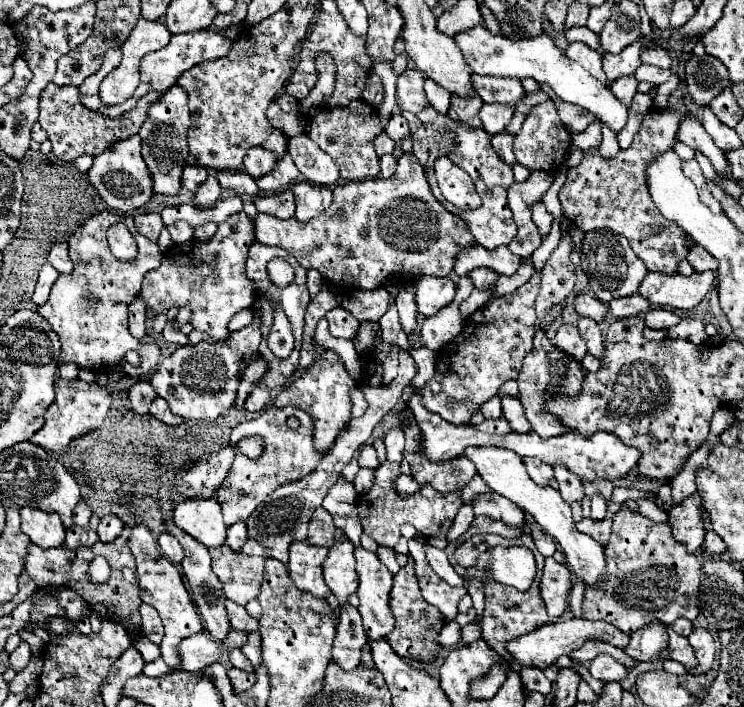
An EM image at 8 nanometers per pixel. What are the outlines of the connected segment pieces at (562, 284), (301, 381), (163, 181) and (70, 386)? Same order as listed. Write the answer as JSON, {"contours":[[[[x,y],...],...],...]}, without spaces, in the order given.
{"contours":[[[[561,235],[561,243],[557,249],[551,253],[551,257],[545,263],[545,269],[541,271],[541,289],[535,301],[535,311],[537,311],[537,321],[535,325],[539,327],[545,319],[545,313],[567,299],[567,295],[575,287],[575,267],[569,261],[571,255],[571,239],[569,235]]],[[[329,351],[323,355],[323,359],[315,361],[309,369],[305,369],[299,379],[295,379],[291,385],[283,387],[281,393],[273,399],[273,403],[277,407],[293,405],[293,407],[299,407],[299,409],[311,413],[311,417],[315,417],[315,447],[327,449],[337,439],[339,429],[347,423],[347,417],[351,411],[349,391],[355,387],[357,387],[357,383],[347,375],[343,361],[337,359],[335,351]]],[[[171,87],[163,97],[151,105],[149,117],[145,125],[139,129],[143,139],[143,161],[149,167],[153,179],[153,193],[163,195],[177,195],[181,189],[181,173],[187,165],[187,129],[189,129],[189,107],[187,107],[187,93],[181,87]]],[[[59,379],[55,383],[55,401],[45,411],[45,425],[29,441],[33,445],[41,445],[47,451],[63,453],[69,449],[71,441],[103,427],[105,419],[111,413],[111,403],[113,403],[113,397],[99,383],[85,383],[81,379],[75,379],[75,381]]]]}

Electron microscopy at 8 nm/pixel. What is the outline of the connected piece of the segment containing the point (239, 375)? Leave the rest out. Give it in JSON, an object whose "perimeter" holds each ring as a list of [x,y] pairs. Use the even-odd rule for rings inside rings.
{"perimeter":[[[255,309],[253,323],[239,331],[233,331],[225,341],[209,343],[201,341],[197,345],[183,345],[177,351],[159,363],[149,383],[163,397],[175,415],[183,419],[209,419],[215,421],[219,415],[229,411],[235,405],[237,387],[245,375],[245,369],[261,357],[261,311]]]}

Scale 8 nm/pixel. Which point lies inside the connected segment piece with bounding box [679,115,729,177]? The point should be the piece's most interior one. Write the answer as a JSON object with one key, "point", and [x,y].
{"point":[691,133]}

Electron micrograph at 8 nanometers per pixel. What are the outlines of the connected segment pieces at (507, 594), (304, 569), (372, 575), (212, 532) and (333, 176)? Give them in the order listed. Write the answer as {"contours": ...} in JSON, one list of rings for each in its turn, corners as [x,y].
{"contours":[[[[521,535],[517,539],[509,539],[509,543],[505,543],[503,547],[511,547],[511,545],[523,545],[523,547],[529,547],[535,555],[535,561],[537,561],[537,575],[533,579],[533,585],[529,587],[529,591],[517,591],[515,587],[509,587],[509,585],[503,585],[503,583],[497,583],[489,577],[489,583],[485,585],[485,613],[483,613],[483,619],[481,619],[481,633],[483,633],[483,639],[499,653],[503,655],[509,663],[513,661],[513,655],[507,651],[507,643],[511,639],[517,639],[521,637],[523,633],[529,633],[541,625],[545,625],[549,621],[549,615],[545,611],[545,603],[541,599],[541,593],[539,593],[539,581],[541,581],[541,571],[543,571],[543,561],[545,557],[535,551],[535,545],[531,541],[529,535]]],[[[293,541],[289,549],[289,575],[301,591],[307,591],[315,597],[327,599],[331,591],[323,581],[321,565],[329,549],[319,545],[309,545],[307,541]]],[[[355,549],[355,559],[359,575],[357,595],[361,601],[357,609],[363,617],[369,641],[381,641],[395,627],[395,619],[389,605],[393,575],[377,559],[375,553],[367,553],[365,549]]],[[[215,497],[187,499],[173,509],[173,521],[179,529],[189,533],[205,547],[219,547],[225,543],[227,525],[221,517],[221,505]]],[[[305,133],[291,137],[287,145],[289,155],[293,157],[297,169],[305,179],[315,185],[331,185],[339,179],[339,169],[333,159],[321,151]]]]}

